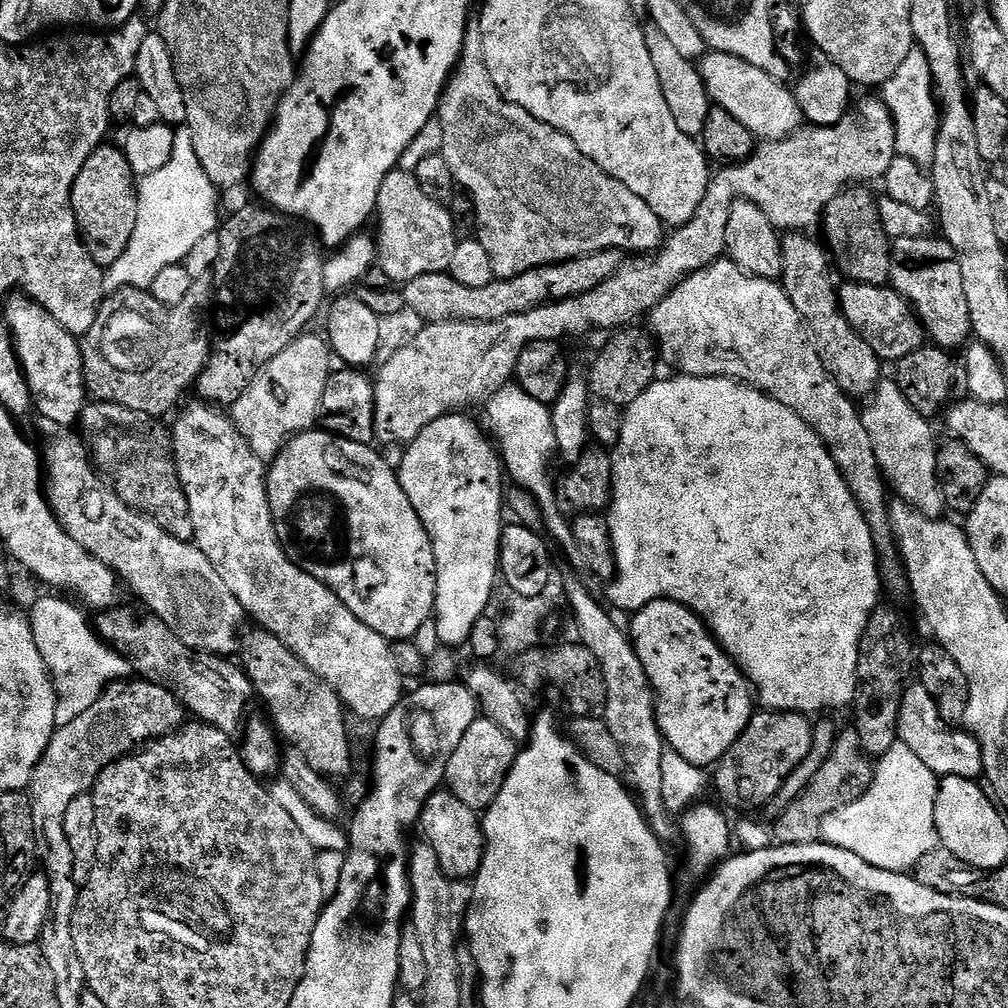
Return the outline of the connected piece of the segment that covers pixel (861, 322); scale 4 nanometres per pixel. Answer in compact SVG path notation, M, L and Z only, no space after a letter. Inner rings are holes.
M844 282L839 285L838 295L840 297L840 308L844 311L844 316L870 342L870 350L878 354L881 362L895 362L906 358L906 354L914 354L914 350L925 347L926 333L920 319L916 317L916 312L902 294L898 294L895 288L883 284L858 284L855 282Z

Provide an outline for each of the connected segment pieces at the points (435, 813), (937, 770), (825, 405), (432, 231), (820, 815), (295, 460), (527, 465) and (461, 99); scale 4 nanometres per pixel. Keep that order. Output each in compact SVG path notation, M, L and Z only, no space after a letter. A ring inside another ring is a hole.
M438 790L426 802L418 821L418 828L424 831L423 839L434 846L434 854L438 854L438 866L448 879L453 882L471 881L476 871L482 866L484 857L484 826L477 809L466 806L466 802L458 802L458 798L447 790Z
M918 682L905 687L902 694L902 710L898 714L899 743L904 748L914 750L918 759L927 766L937 778L957 776L967 780L976 780L984 771L982 750L972 733L959 727L947 724L938 714L934 698Z
M721 258L690 274L672 288L670 294L666 294L666 298L662 298L662 302L658 302L658 306L654 306L647 314L646 322L658 345L659 359L676 368L672 370L686 376L726 376L729 380L747 384L782 402L782 406L794 410L802 422L816 431L834 458L842 478L850 486L866 518L866 526L870 526L883 583L892 588L905 587L906 573L903 563L897 559L898 548L893 540L892 523L888 517L890 490L884 473L878 466L878 458L874 458L870 434L866 434L866 426L862 426L861 409L852 405L855 404L853 397L847 396L838 382L834 382L826 366L822 366L822 358L818 358L818 350L812 345L812 337L808 335L804 319L798 310L794 310L794 302L790 302L785 294L783 283L751 276L731 258Z
M393 170L386 174L382 190L378 190L374 220L380 223L378 264L392 282L403 286L414 278L422 278L422 274L448 272L458 235L451 214L444 208L447 207L441 201L422 190L415 172Z
M848 726L845 732L843 729L837 735L834 750L830 750L830 758L826 758L826 762L822 762L822 770L818 770L818 774L810 778L810 786L806 786L806 790L802 790L802 794L794 798L794 802L790 802L790 806L786 806L786 810L775 817L775 843L790 846L817 843L820 840L822 822L830 818L834 810L842 810L858 802L858 798L862 798L862 794L866 794L866 790L872 785L873 775L873 761L862 750L855 727Z
M309 430L299 432L284 445L275 460L271 461L268 468L268 497L270 498L270 510L276 523L276 533L280 543L290 553L292 560L299 568L306 570L318 582L326 585L331 592L346 605L370 630L382 634L390 642L397 640L412 640L420 632L424 623L433 619L436 611L436 559L432 549L432 537L426 534L414 506L410 506L410 498L406 498L406 490L402 490L397 469L389 466L387 459L375 452L372 444L359 444L350 442L341 436L335 436L333 432L323 430Z
M509 382L505 388L492 395L491 400L487 401L486 408L488 408L489 424L487 427L490 432L492 427L491 435L498 445L502 463L511 483L513 480L516 483L513 485L517 489L527 492L536 501L536 505L540 508L542 524L548 527L549 537L554 536L565 542L571 541L572 530L565 513L560 510L554 479L552 480L551 464L556 439L552 429L552 413L549 405L538 402L538 398L526 394L526 390L522 390L519 384Z
M472 22L468 25L464 45L460 51L460 61L452 69L452 77L449 78L448 84L444 87L444 93L440 96L438 119L442 122L442 142L444 143L442 154L450 166L457 185L461 189L465 188L472 195L472 204L476 207L476 228L480 231L477 232L478 239L490 253L490 262L494 266L497 280L509 280L518 274L526 274L526 270L534 270L547 264L560 264L564 260L573 260L595 252L605 252L611 248L617 248L625 254L652 254L664 243L666 239L665 225L658 218L658 214L654 214L654 210L650 210L650 206L646 206L646 202L642 198L638 198L638 194L634 194L634 190L622 186L622 182L618 182L613 176L606 174L606 170L602 170L602 166L598 166L593 160L586 158L586 154L582 154L582 150L578 150L578 146L574 146L574 142L569 136L554 130L554 126L550 126L546 122L538 122L538 118L534 118L534 114L530 114L526 110L522 110L522 106L510 102L500 93L498 86L494 86L494 78L490 78L490 70L486 70L486 54L482 54L482 30L479 23Z

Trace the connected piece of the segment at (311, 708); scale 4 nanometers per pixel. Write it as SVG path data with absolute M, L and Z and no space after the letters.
M259 626L250 628L238 645L238 660L250 678L253 693L272 711L270 720L279 739L289 740L296 747L293 749L321 776L346 775L352 768L352 740L348 737L349 717L339 694L277 636Z

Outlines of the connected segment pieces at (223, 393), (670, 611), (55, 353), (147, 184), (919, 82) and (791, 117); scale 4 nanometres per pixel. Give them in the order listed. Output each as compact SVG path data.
M263 203L248 204L245 208L240 208L228 221L219 225L220 245L218 246L218 262L214 269L214 277L216 276L216 296L214 292L214 304L220 309L216 312L216 320L214 316L215 336L212 341L212 352L208 355L206 366L202 370L202 374L195 382L194 392L197 392L201 401L207 402L213 406L231 406L238 402L238 398L242 398L242 394L246 394L246 390L250 386L250 382L254 382L254 378L264 369L274 358L278 358L278 354L282 354L282 350L286 350L286 346L290 346L296 341L297 336L305 331L304 328L316 315L321 312L326 304L326 293L323 286L323 266L326 259L325 253L320 253L322 244L315 235L303 236L302 233L296 232L297 217L287 216L284 212L277 212L274 208L269 208Z
M655 600L638 609L631 617L630 639L646 670L646 678L656 696L656 721L664 735L665 745L682 754L685 765L696 770L708 770L720 763L724 755L738 742L742 730L754 715L754 692L748 677L741 672L735 660L724 651L708 630L708 625L686 606L673 600Z
M12 294L9 295L6 303L3 305L4 308L4 320L8 323L8 328L12 331L12 337L10 337L10 343L13 348L16 349L16 356L20 360L20 369L24 371L24 377L28 383L28 389L32 391L32 403L34 405L35 411L43 417L43 419L54 422L58 426L63 428L72 428L73 425L79 421L82 410L86 401L89 399L89 394L87 388L84 386L84 363L82 362L82 354L80 353L80 340L77 337L71 336L68 331L62 327L51 314L49 314L38 301L32 300L30 297L23 294Z
M187 126L177 127L174 131L174 151L170 153L170 162L162 170L143 177L139 181L138 226L134 226L134 238L130 246L104 273L104 291L111 294L123 288L151 289L154 278L166 266L183 264L190 249L206 238L206 234L217 231L216 196L218 189L206 178L202 162L194 151L194 134Z
M919 50L907 52L894 74L882 85L882 99L892 121L896 124L896 150L899 155L931 165L936 145L938 127L938 101L932 87L932 75L928 73L926 54Z
M711 50L705 51L700 57L698 69L700 78L708 91L709 101L717 108L729 111L734 118L738 118L738 122L742 122L742 126L746 126L746 130L750 130L753 136L761 141L784 140L805 123L802 110L796 101L795 91L785 81L776 80L770 74L766 74L766 70L758 70L758 66L750 66L750 62L742 58L734 58L734 54Z

